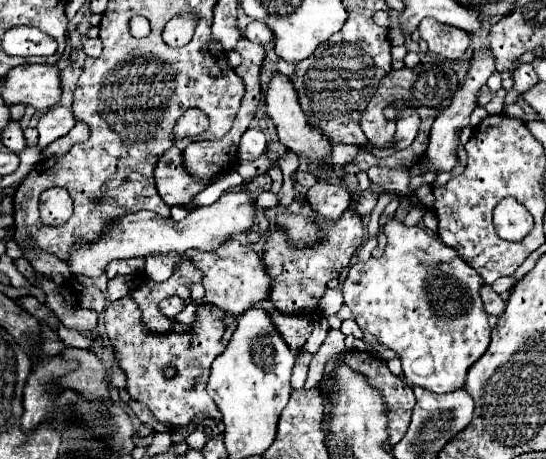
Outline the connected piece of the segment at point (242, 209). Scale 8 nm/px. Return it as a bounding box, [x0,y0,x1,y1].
[69,193,255,277]

